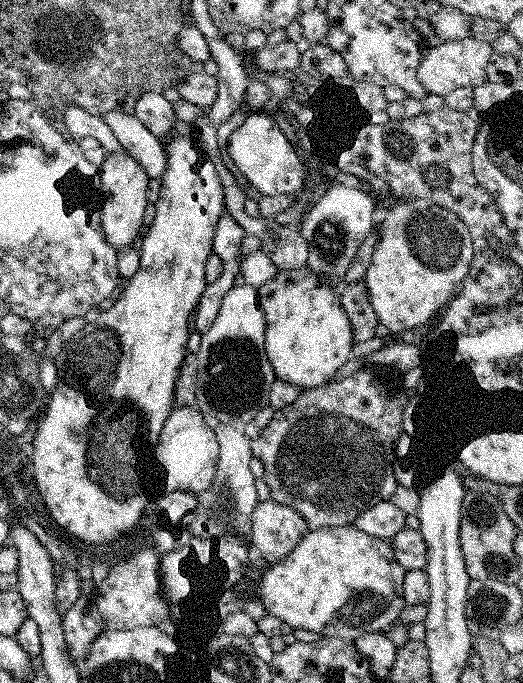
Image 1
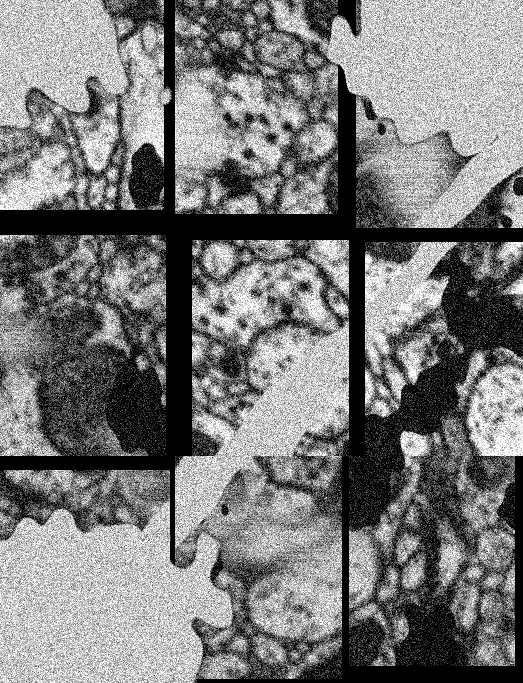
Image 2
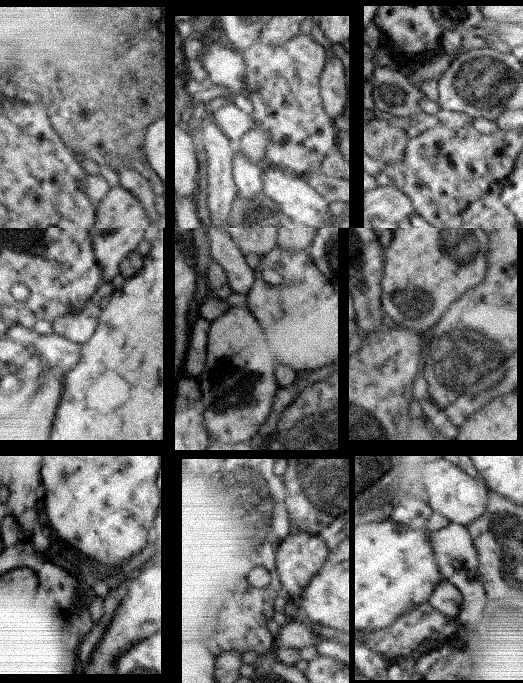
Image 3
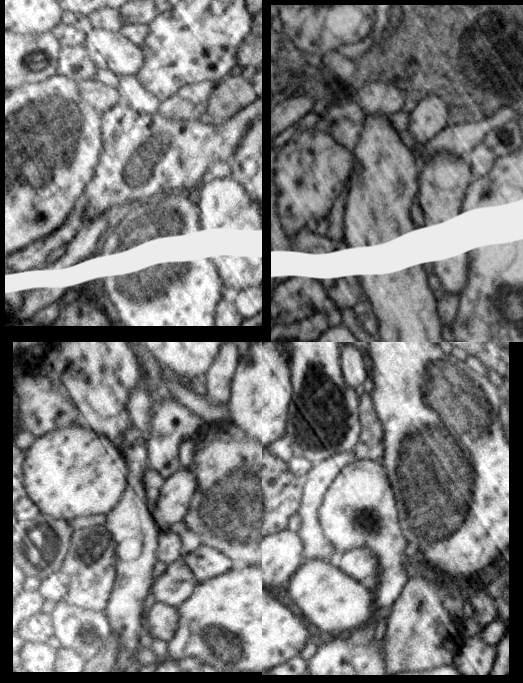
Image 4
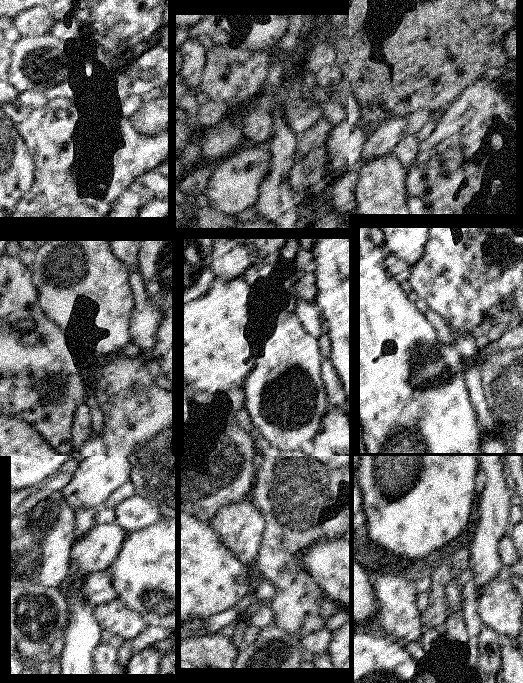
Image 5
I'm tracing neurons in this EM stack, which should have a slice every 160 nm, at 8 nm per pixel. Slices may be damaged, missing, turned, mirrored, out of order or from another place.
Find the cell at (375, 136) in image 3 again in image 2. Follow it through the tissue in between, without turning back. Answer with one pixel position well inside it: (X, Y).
(277, 48)

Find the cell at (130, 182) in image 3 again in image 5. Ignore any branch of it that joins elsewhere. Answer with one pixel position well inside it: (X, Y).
(382, 141)

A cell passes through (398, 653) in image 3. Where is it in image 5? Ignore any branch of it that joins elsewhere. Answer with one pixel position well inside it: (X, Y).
(115, 618)

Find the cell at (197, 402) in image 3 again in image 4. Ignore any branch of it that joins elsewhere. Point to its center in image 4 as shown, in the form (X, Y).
(358, 510)

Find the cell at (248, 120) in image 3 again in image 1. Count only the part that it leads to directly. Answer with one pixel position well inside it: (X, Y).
(201, 90)

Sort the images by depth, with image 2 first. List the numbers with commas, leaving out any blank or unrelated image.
2, 4, 1, 5, 3

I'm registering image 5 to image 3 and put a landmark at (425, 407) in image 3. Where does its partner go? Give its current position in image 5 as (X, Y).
(88, 435)

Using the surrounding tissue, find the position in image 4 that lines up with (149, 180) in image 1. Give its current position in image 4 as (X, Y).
(423, 206)

